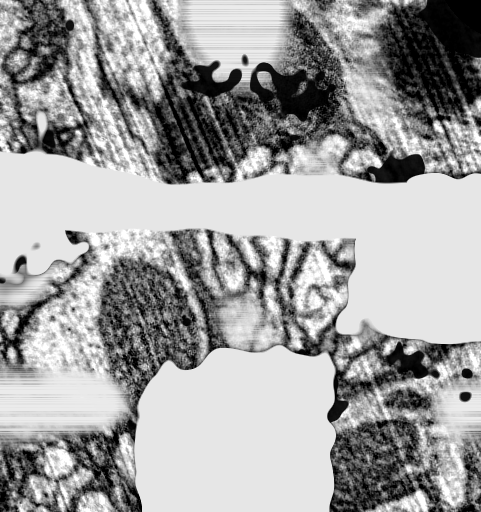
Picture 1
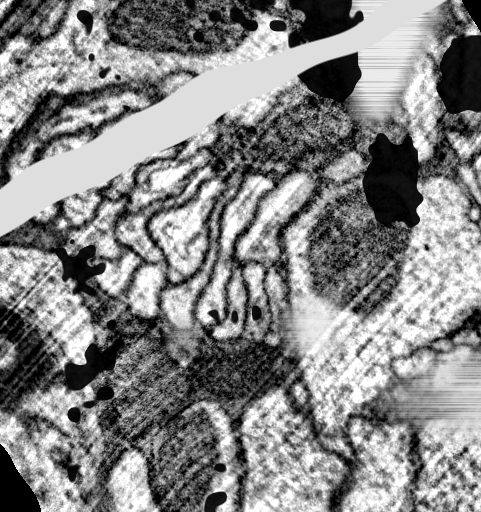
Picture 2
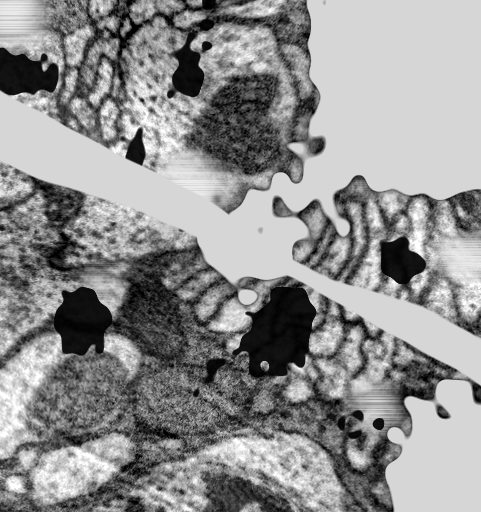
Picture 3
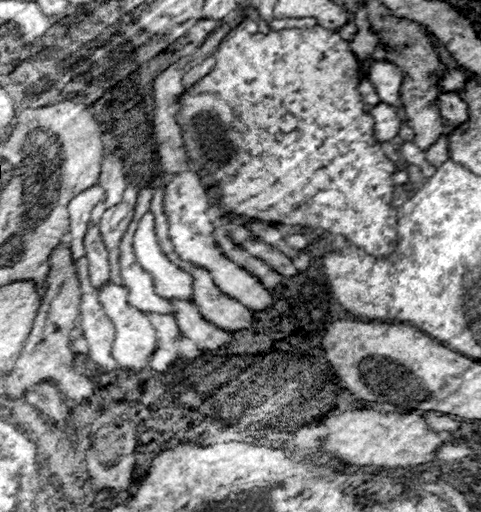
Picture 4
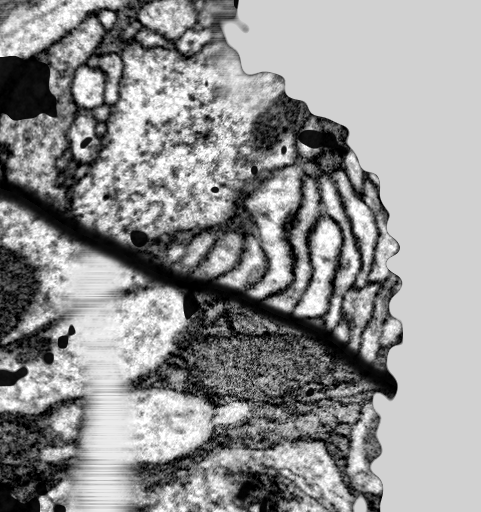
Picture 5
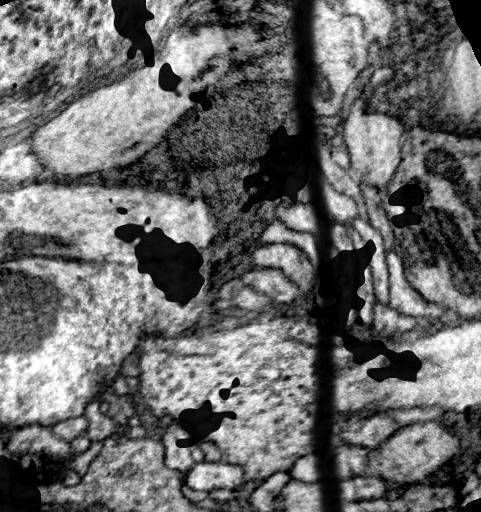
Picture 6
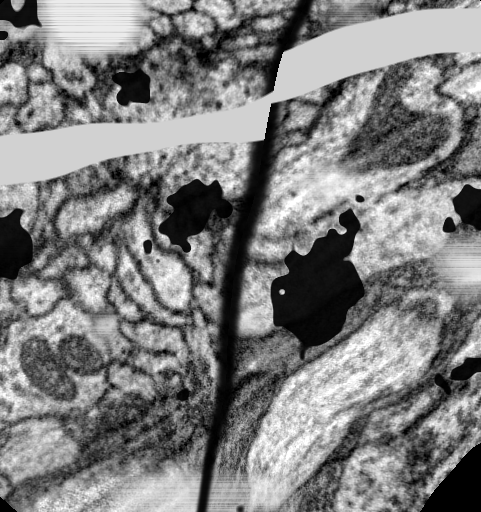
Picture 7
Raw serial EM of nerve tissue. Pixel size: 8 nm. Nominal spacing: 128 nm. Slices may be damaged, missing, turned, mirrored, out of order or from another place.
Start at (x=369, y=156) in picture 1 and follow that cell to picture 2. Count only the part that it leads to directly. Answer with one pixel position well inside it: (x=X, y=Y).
(x=112, y=276)

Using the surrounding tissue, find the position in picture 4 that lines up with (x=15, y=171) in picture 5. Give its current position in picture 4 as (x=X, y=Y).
(x=450, y=133)

